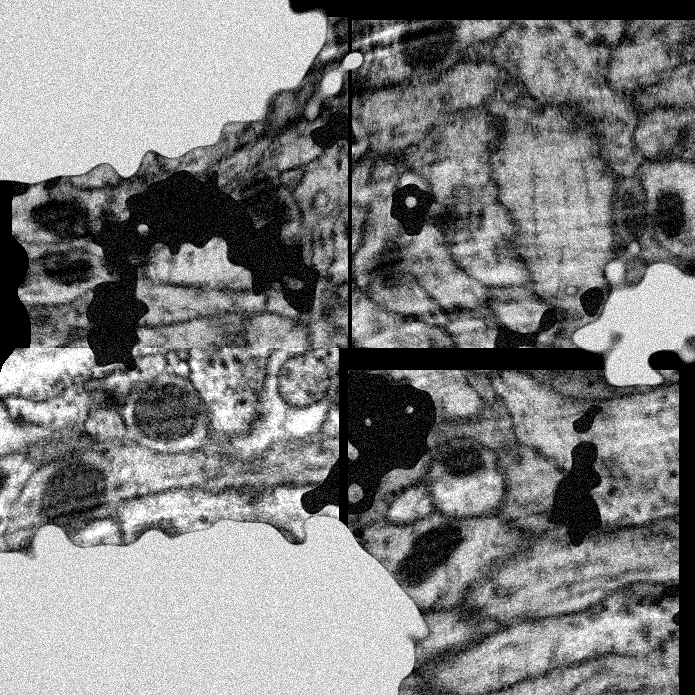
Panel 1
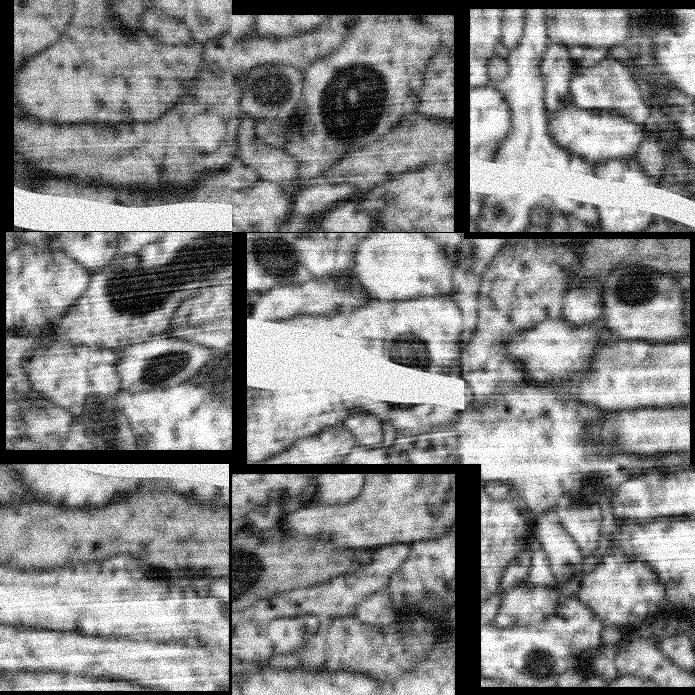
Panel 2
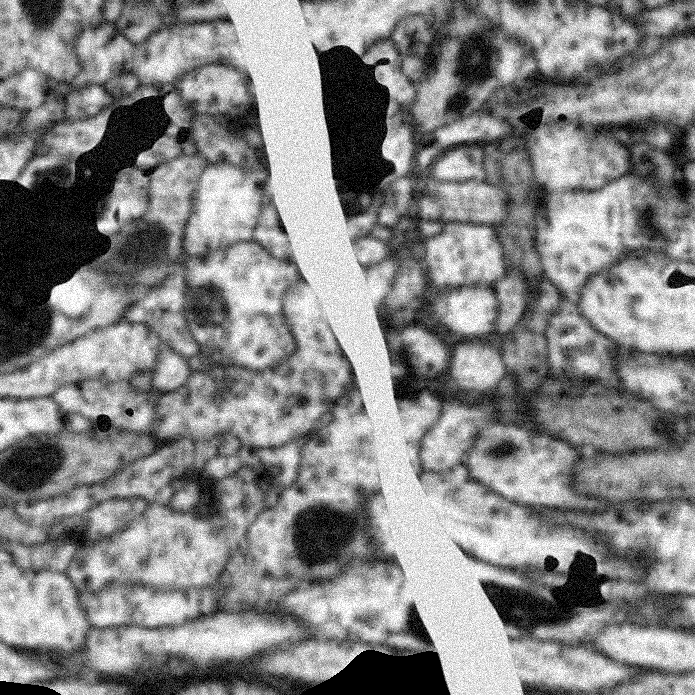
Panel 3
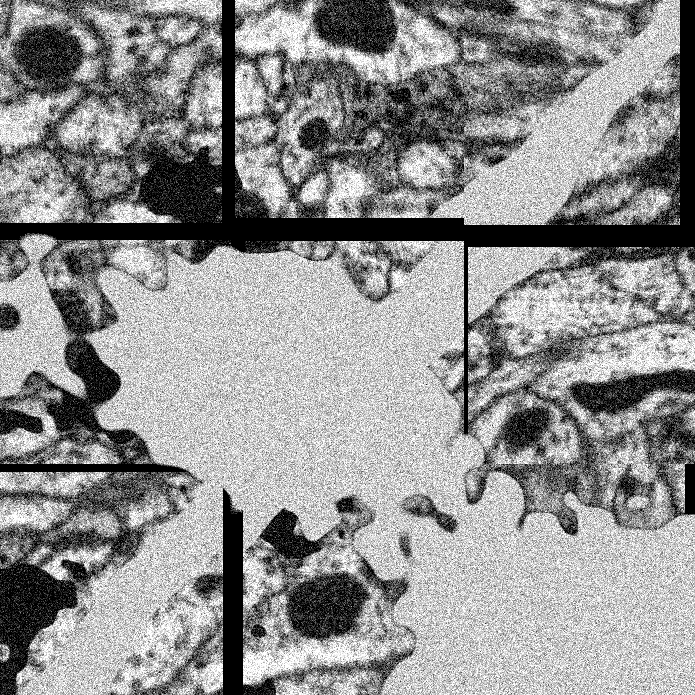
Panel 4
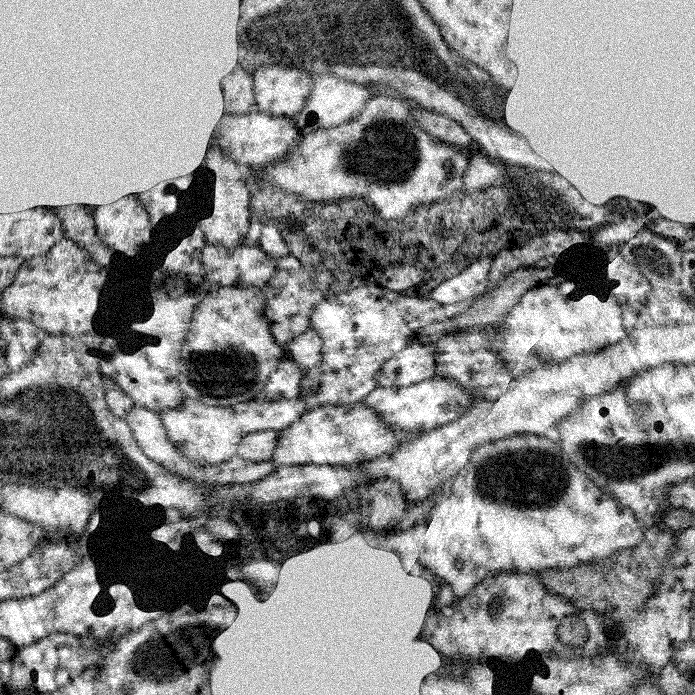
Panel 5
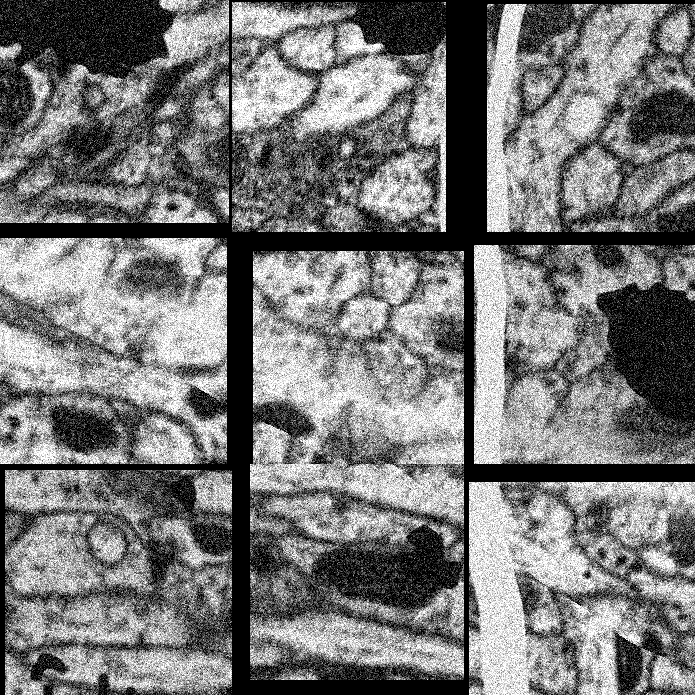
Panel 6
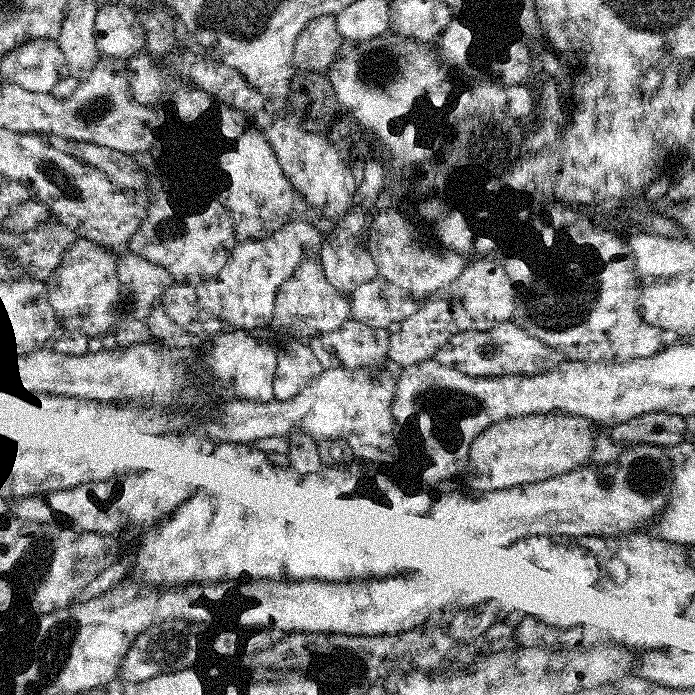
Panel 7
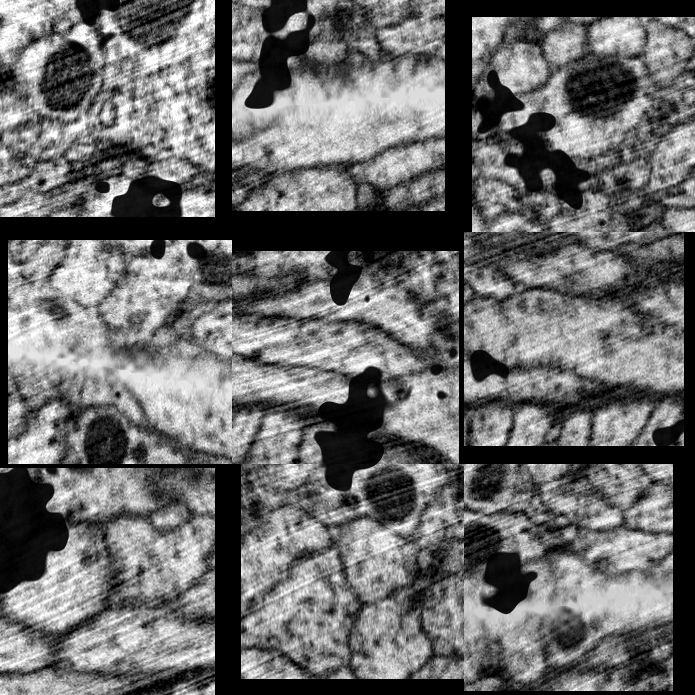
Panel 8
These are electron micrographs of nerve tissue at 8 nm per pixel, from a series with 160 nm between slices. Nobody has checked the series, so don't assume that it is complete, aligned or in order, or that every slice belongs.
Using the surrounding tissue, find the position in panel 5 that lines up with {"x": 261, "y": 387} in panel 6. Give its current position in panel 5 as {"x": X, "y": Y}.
{"x": 376, "y": 418}

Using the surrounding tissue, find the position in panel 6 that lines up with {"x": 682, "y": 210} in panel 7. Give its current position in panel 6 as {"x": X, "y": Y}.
{"x": 54, "y": 197}

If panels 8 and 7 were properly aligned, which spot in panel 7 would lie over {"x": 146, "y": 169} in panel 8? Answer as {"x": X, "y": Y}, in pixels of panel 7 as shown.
{"x": 643, "y": 203}

